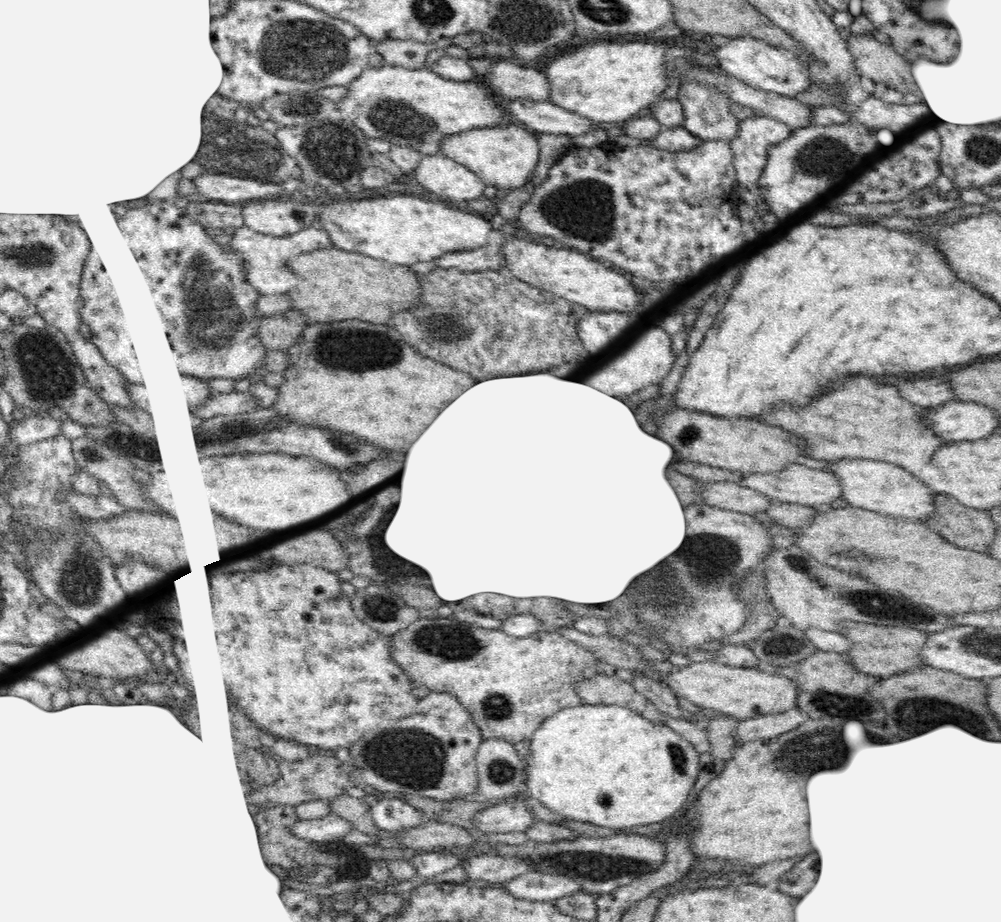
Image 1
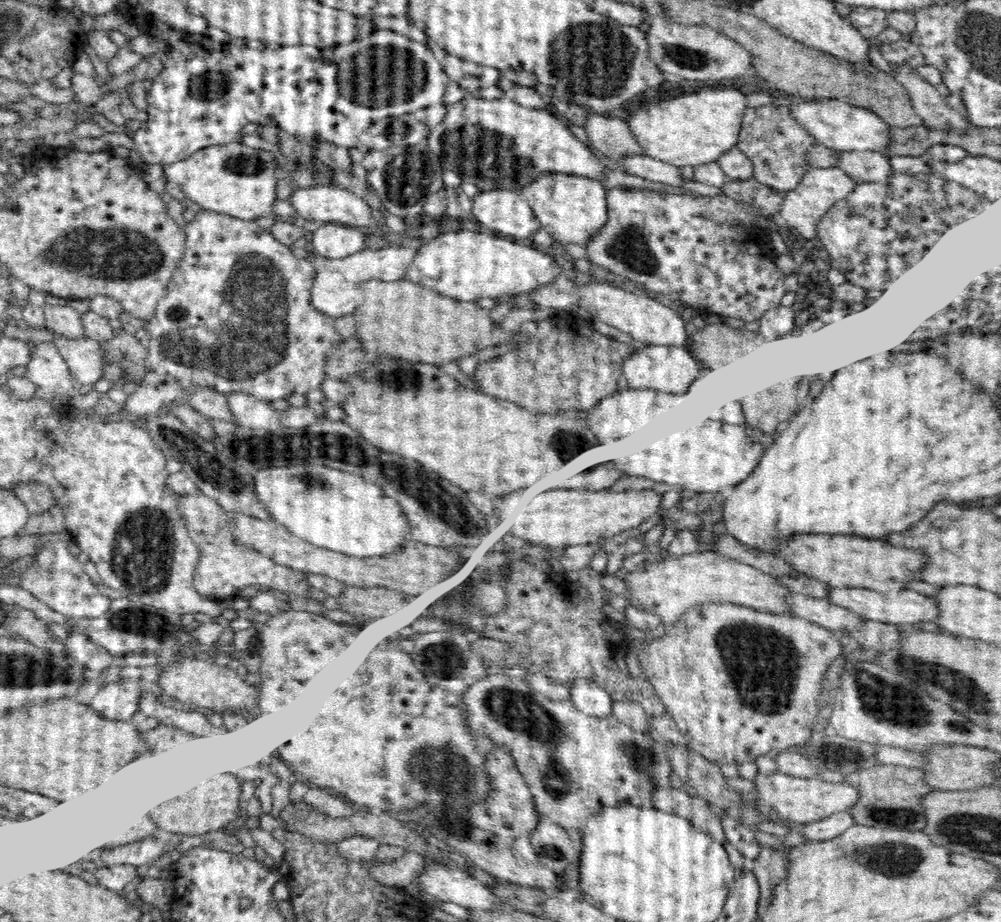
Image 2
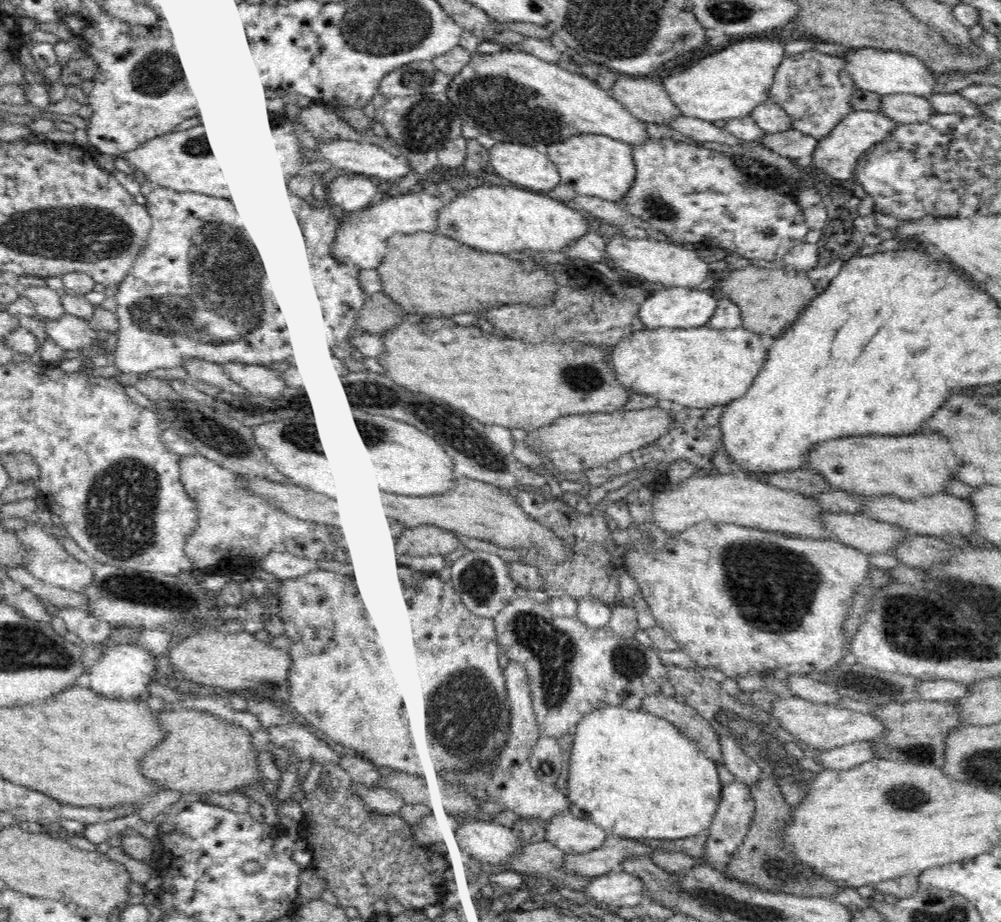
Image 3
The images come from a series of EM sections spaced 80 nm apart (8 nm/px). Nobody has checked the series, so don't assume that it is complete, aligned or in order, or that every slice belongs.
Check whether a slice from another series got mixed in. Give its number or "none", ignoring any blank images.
none

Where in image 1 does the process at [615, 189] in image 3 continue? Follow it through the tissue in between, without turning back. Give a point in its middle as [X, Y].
[505, 158]

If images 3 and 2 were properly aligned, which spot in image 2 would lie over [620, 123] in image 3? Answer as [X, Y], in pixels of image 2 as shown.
[598, 169]

